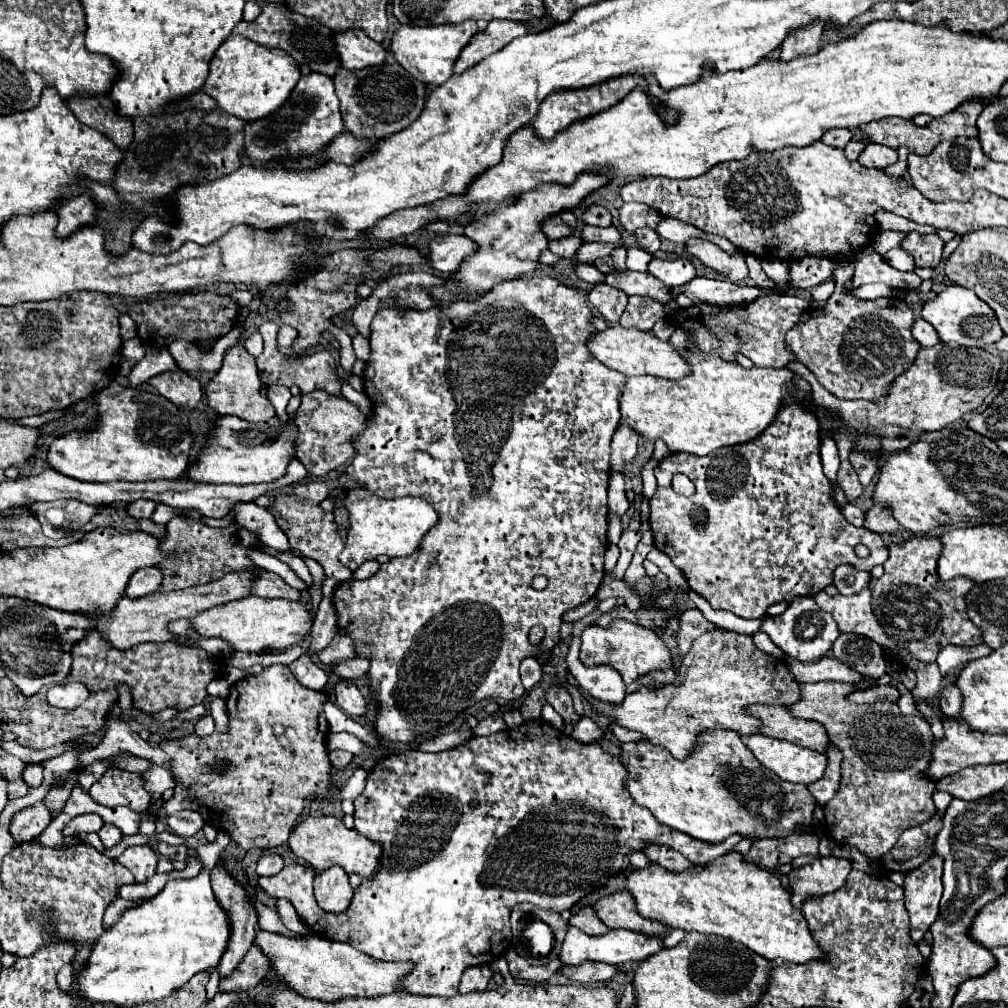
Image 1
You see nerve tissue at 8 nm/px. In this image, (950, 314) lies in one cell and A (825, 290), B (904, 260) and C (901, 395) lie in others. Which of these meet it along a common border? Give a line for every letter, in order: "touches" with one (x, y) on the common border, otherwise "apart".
A: apart
B: apart
C: touches (960, 344)

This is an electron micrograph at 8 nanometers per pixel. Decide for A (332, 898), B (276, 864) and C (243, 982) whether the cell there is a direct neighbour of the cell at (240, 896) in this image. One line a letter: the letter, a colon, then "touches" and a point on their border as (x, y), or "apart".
A: apart
B: apart
C: touches (238, 964)

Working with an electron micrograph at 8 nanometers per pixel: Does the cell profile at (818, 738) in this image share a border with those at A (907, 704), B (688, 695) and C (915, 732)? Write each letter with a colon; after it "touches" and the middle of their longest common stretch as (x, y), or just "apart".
A: apart
B: touches (758, 704)
C: touches (810, 720)

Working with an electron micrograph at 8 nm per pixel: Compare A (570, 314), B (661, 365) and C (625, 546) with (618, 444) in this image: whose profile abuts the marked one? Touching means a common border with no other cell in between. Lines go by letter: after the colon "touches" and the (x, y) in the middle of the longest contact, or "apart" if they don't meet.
A: touches (610, 450)
B: apart
C: apart

